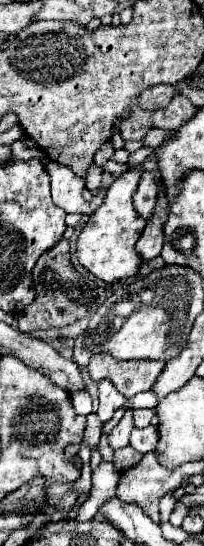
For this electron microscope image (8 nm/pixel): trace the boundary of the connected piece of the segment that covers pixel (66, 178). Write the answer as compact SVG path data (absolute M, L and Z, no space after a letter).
M47 159L47 165L49 165L49 177L51 177L51 197L53 197L53 203L59 205L61 209L65 209L67 213L89 215L95 207L91 207L83 199L85 181L81 177L77 177L65 165L59 165L59 163L49 161L49 159Z

